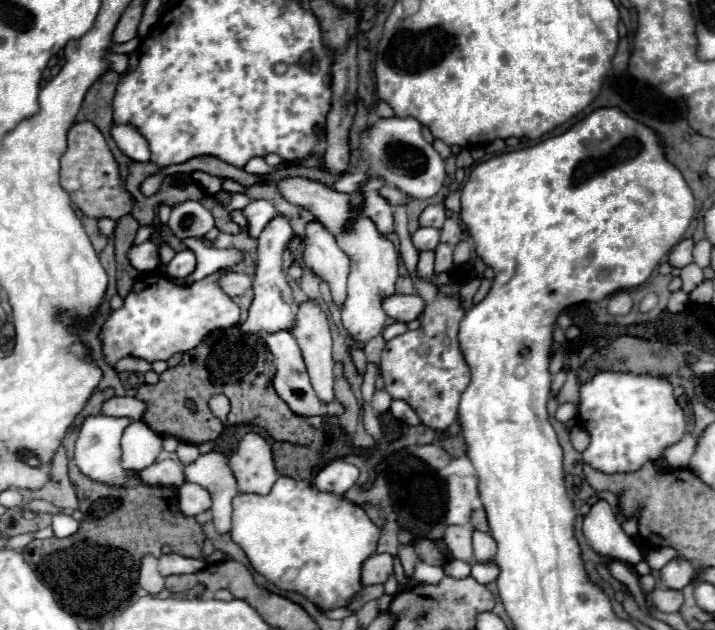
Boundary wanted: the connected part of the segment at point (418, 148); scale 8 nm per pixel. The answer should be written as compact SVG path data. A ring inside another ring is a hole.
M412 117L378 119L372 127L368 127L368 131L362 133L362 161L358 165L358 171L350 177L338 177L332 183L332 189L338 193L352 193L356 185L366 185L368 179L380 177L410 197L416 199L434 197L442 189L446 171L444 171L442 157L422 137L420 127L422 125Z

